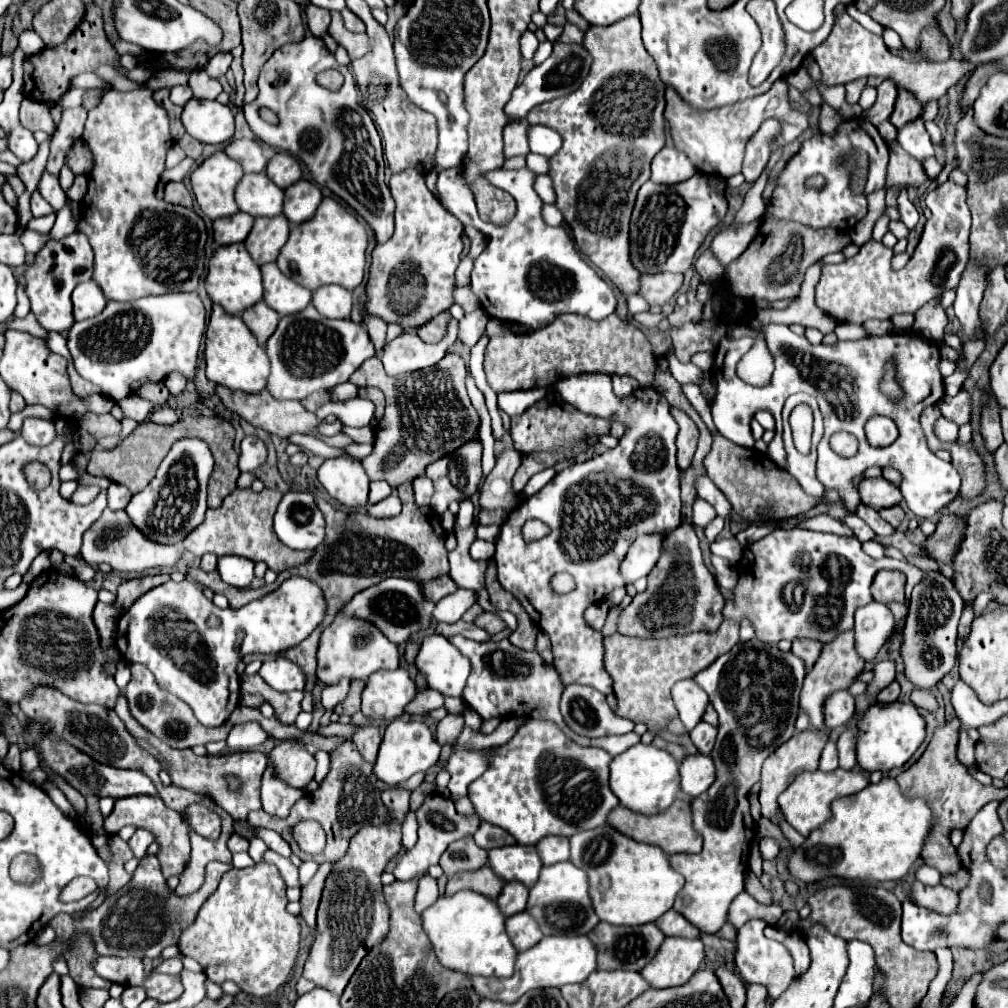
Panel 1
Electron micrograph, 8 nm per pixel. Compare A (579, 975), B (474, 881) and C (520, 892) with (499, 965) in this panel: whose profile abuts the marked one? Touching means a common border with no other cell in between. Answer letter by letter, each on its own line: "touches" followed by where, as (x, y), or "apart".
A: touches (497, 976)
B: touches (474, 891)
C: touches (500, 909)

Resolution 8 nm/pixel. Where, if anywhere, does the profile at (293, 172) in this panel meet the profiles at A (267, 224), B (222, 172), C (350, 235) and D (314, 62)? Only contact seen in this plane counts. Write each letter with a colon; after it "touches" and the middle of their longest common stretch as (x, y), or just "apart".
A: apart
B: apart
C: apart
D: touches (289, 153)

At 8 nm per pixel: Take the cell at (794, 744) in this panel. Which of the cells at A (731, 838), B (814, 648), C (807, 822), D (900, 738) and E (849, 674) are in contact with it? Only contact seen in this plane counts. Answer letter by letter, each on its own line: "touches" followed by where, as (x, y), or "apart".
A: touches (771, 753)
B: apart
C: touches (789, 785)
D: apart
E: touches (817, 731)

